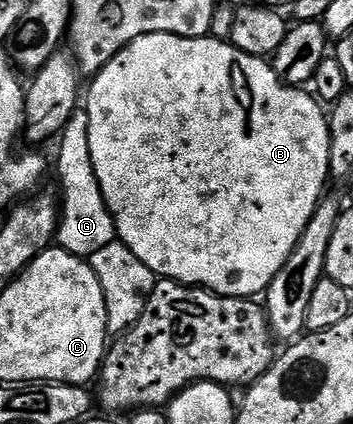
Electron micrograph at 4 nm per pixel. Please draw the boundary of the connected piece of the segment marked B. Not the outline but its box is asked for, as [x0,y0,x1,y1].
[85,33,331,299]

